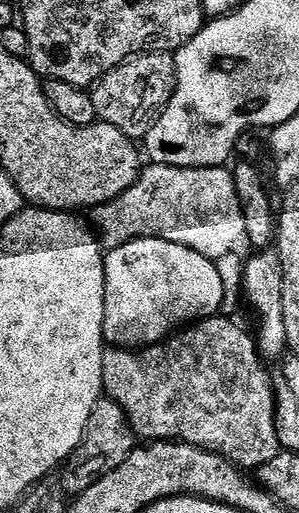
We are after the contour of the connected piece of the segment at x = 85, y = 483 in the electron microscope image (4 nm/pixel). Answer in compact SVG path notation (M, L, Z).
M102 398L92 409L92 417L88 417L88 425L84 425L84 437L80 445L70 458L62 464L60 476L62 475L62 487L70 494L70 497L77 497L84 493L84 489L92 489L100 477L112 473L112 469L117 469L124 462L124 457L132 453L136 446L136 436L124 409L116 405L116 401Z

